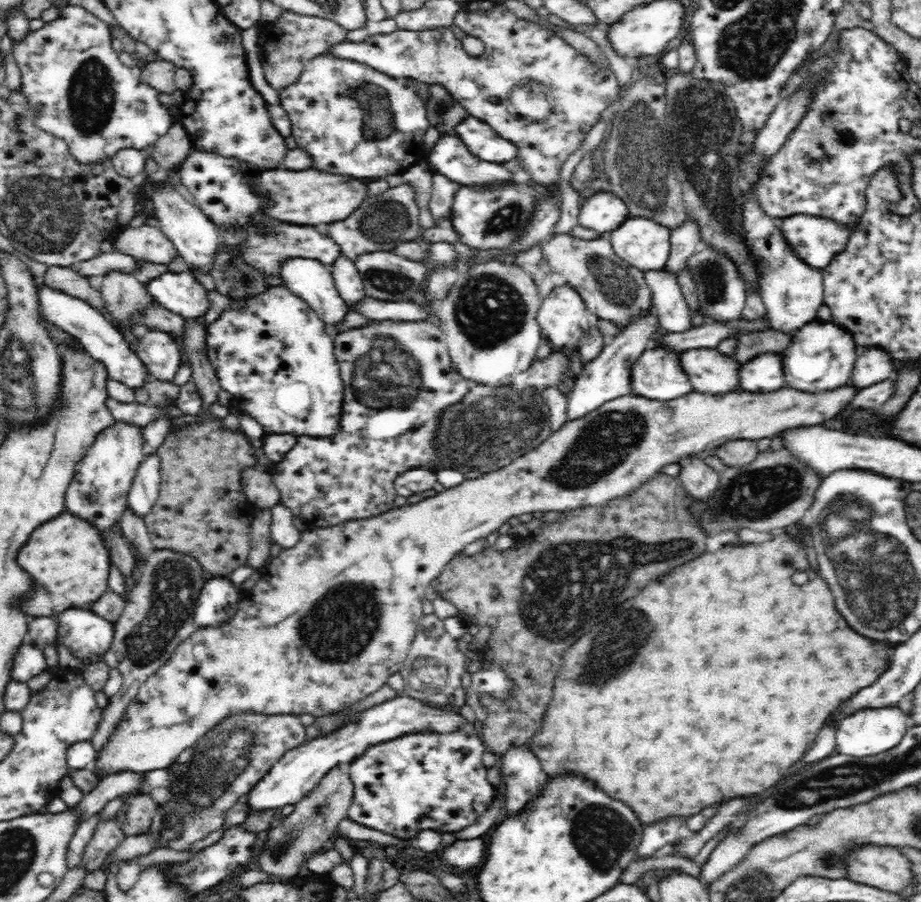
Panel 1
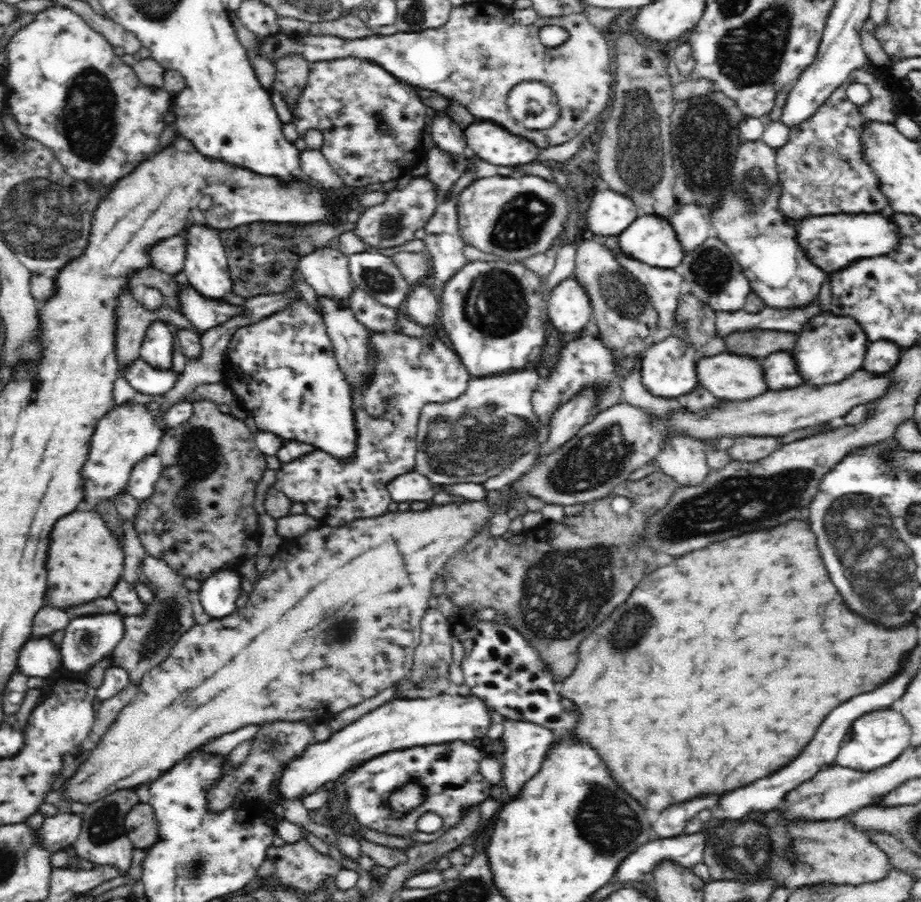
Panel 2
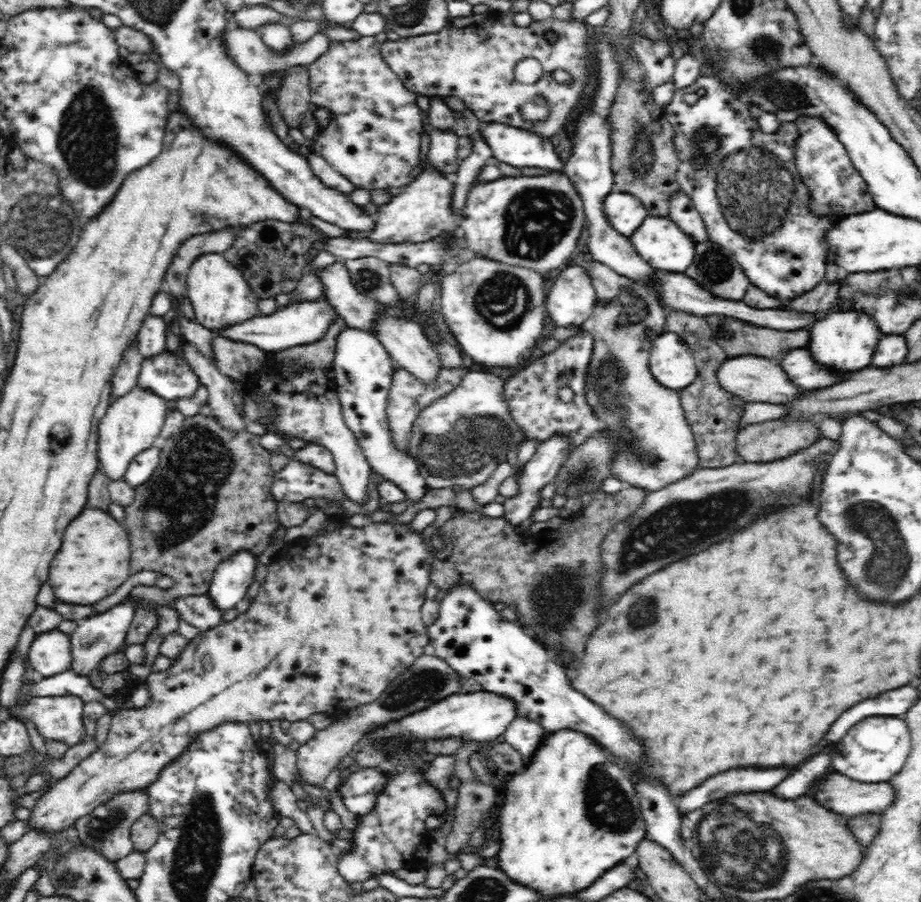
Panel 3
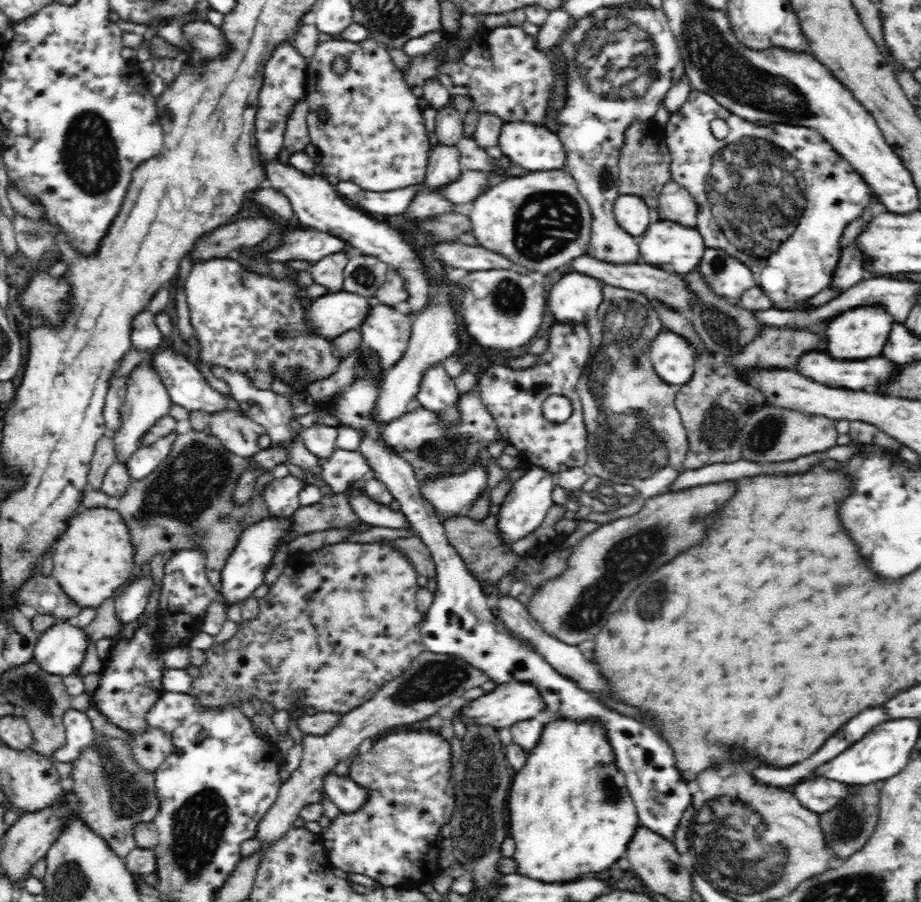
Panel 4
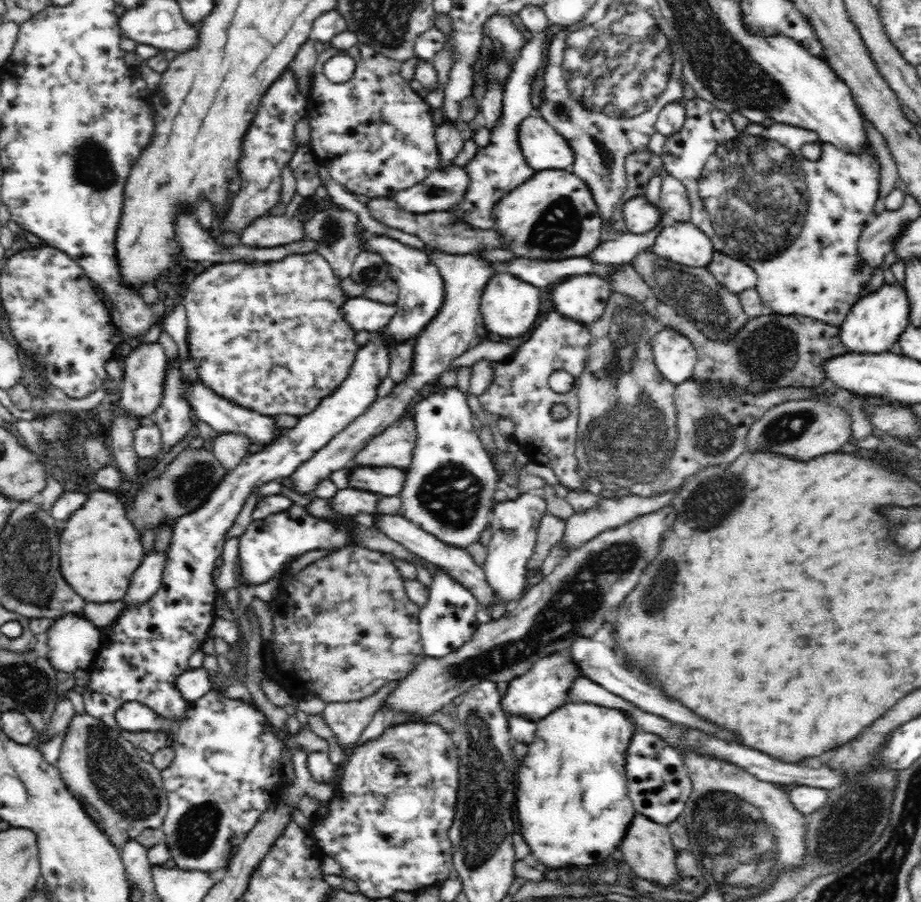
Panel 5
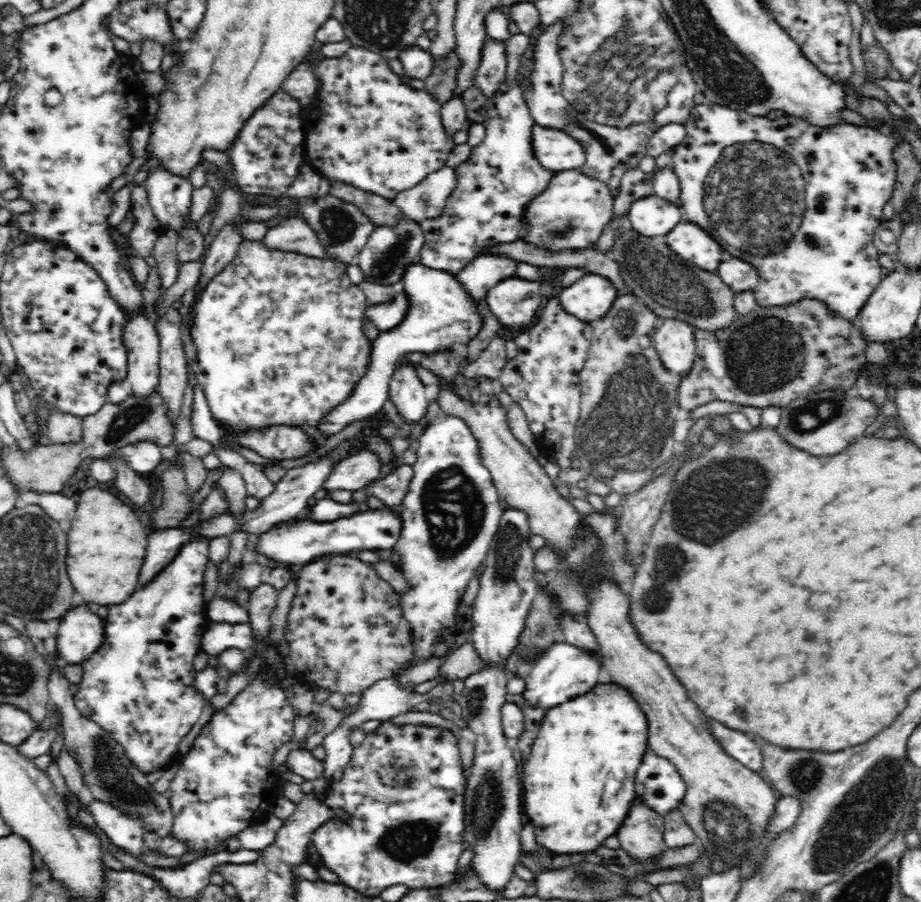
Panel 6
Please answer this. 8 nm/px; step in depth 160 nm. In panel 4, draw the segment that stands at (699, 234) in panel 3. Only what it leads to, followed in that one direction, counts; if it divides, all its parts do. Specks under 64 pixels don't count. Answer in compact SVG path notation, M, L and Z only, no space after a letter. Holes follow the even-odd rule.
M670 181L664 185L659 196L660 212L657 217L677 222L684 227L695 227L697 204L695 198L682 185Z

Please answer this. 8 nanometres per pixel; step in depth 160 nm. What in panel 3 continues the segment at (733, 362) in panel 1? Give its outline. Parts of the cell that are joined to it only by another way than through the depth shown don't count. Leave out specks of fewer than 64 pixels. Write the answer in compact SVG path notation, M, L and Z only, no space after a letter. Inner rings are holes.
M738 354L728 357L718 367L716 378L718 386L725 393L748 402L766 402L769 404L782 404L792 400L792 394L800 394L801 388L792 383L783 373L778 358L769 359L752 355Z

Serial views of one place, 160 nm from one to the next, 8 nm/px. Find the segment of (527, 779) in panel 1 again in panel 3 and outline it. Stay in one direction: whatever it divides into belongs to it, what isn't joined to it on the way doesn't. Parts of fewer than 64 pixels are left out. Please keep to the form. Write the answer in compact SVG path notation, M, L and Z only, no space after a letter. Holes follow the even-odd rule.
M516 717L504 732L505 741L522 754L524 762L530 762L530 758L538 750L542 738L548 731L537 722L528 718Z

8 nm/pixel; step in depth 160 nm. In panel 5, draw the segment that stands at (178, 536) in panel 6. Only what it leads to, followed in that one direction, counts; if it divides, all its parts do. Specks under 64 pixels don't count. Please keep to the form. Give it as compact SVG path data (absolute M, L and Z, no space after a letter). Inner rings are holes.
M150 551L145 555L140 570L132 576L132 584L126 592L128 606L136 606L150 600L150 597L160 588L165 566L166 552Z

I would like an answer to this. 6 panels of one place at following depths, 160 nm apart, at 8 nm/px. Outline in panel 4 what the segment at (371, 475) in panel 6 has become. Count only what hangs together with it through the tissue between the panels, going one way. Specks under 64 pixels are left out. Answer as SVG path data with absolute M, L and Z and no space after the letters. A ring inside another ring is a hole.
M476 378L470 392L458 396L456 413L457 419L447 426L439 412L417 406L409 413L388 422L383 430L383 438L414 466L420 481L434 480L440 474L467 472L478 466L479 462L484 462L484 458L488 458L488 450L492 450L496 442L505 443L504 436L491 410L483 402L480 378Z

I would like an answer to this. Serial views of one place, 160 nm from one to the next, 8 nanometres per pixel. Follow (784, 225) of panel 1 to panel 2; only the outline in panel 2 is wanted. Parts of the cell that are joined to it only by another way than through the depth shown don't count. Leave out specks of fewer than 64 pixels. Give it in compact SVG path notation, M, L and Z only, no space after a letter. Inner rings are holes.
M836 213L797 220L797 244L812 263L827 273L848 266L854 259L887 253L897 243L897 230L889 217L876 213Z

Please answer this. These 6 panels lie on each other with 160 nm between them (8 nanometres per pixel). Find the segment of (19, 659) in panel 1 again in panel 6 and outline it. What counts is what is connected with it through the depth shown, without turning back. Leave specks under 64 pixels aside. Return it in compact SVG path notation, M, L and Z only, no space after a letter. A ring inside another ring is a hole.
M85 603L72 607L60 618L60 626L57 627L57 656L72 665L80 665L90 658L105 638L104 619L86 606Z

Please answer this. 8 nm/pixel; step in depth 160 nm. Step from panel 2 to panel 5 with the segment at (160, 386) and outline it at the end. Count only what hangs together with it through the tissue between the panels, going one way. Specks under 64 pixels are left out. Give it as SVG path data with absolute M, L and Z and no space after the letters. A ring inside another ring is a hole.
M183 379L183 384L185 384L185 392L183 394L185 394L185 398L190 404L194 419L207 422L218 435L233 433L244 435L246 439L252 441L252 444L260 444L263 447L273 444L273 440L281 436L282 431L277 426L274 417L262 415L232 403L232 401L228 401L221 395L214 393L208 386L204 386L204 383L200 380L195 383L188 383Z

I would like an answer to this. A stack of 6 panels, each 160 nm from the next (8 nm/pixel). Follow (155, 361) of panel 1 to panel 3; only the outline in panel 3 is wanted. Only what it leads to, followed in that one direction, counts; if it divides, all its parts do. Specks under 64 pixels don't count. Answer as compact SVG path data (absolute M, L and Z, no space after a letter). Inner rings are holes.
M148 315L137 334L137 347L144 358L154 357L166 349L166 323L162 317Z

